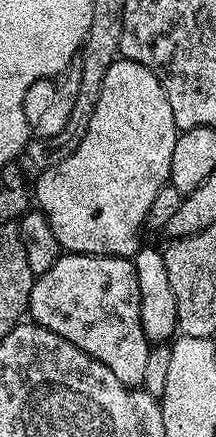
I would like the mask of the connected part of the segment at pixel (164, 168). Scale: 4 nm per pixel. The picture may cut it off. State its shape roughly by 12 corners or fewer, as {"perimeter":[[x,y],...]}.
{"perimeter":[[107,67],[35,205],[67,253],[132,258],[179,131],[147,67]]}

